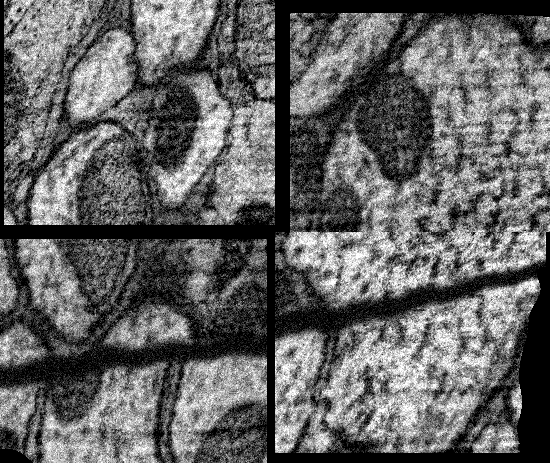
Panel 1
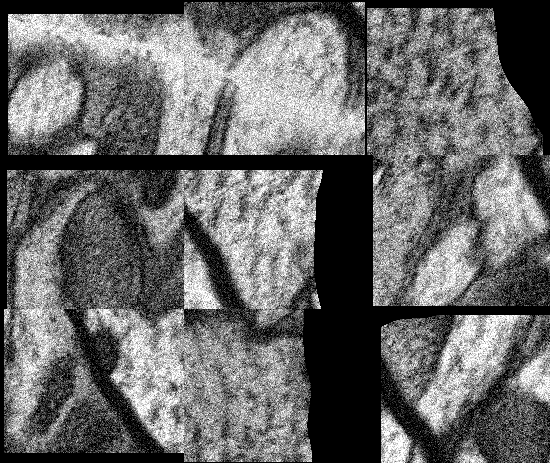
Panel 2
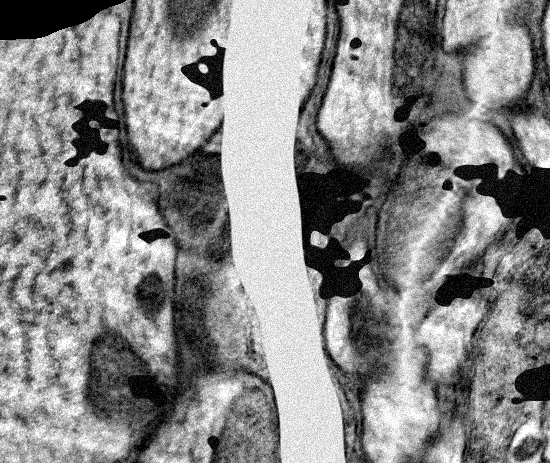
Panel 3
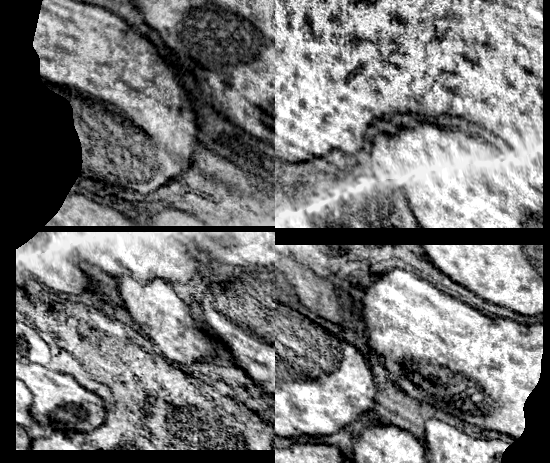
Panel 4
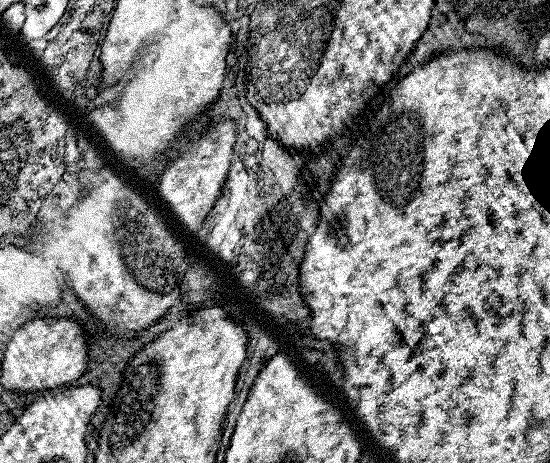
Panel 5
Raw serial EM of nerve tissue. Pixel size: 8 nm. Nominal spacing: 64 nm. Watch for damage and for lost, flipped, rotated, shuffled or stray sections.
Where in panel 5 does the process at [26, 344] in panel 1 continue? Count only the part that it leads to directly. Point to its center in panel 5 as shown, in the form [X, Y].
[48, 354]

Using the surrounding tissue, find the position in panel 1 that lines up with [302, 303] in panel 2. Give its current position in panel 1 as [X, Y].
[502, 399]

